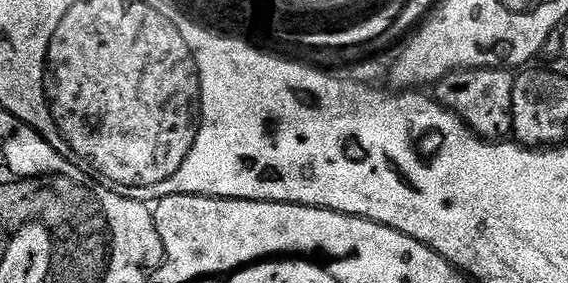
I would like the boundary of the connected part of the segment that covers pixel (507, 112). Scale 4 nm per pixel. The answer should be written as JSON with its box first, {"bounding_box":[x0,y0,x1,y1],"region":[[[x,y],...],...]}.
{"bounding_box":[435,69,513,141],"region":[[[458,69],[436,82],[435,99],[480,137],[499,141],[513,132],[513,79],[508,69]]]}

